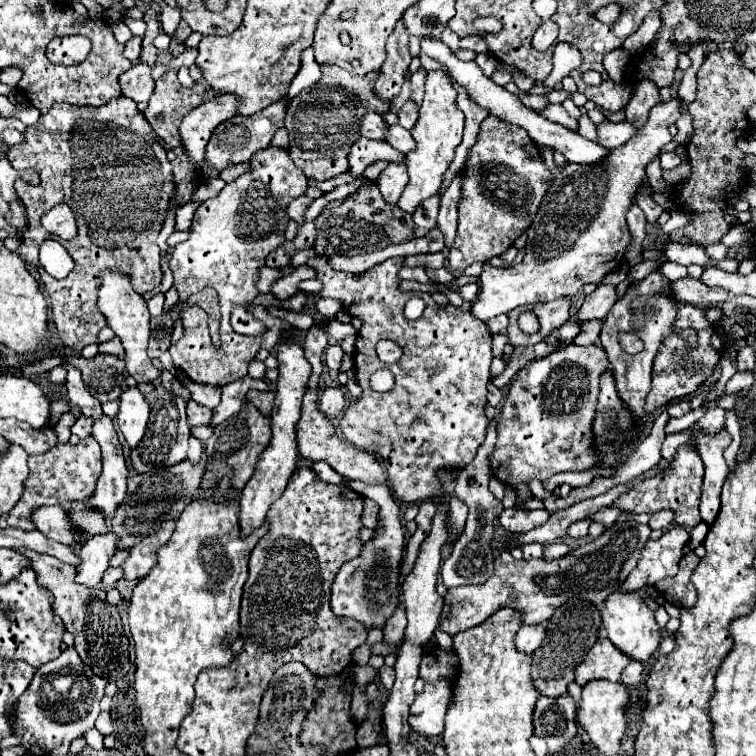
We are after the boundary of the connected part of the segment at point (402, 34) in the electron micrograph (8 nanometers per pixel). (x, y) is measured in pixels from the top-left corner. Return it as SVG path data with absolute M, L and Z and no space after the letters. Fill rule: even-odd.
M399 22L387 40L387 60L379 72L375 96L379 96L381 100L391 100L393 96L397 96L403 86L403 72L409 64L409 34L403 22Z

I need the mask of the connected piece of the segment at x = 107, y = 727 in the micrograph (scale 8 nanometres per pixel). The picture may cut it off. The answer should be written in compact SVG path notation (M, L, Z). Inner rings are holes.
M101 712L101 714L99 714L99 718L97 718L97 722L95 722L95 728L97 728L97 730L103 734L103 736L109 736L109 734L113 732L109 712Z

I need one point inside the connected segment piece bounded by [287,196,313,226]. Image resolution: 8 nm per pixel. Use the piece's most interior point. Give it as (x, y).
(296, 209)

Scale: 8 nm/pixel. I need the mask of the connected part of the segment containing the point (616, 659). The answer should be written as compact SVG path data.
M607 638L597 640L579 668L575 668L575 682L579 686L585 686L591 680L619 682L619 676L629 662L631 660L627 660L627 656L623 656L623 652L619 652Z

